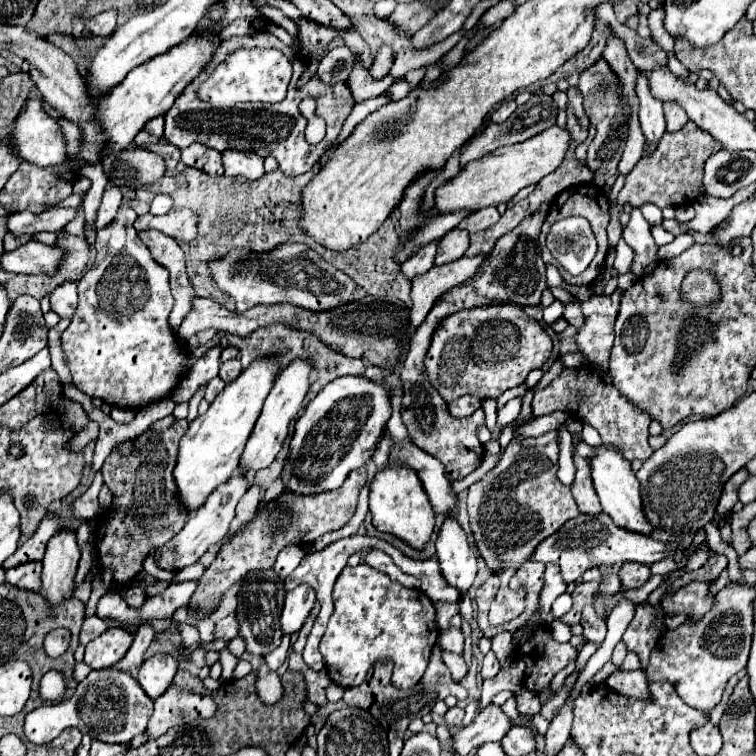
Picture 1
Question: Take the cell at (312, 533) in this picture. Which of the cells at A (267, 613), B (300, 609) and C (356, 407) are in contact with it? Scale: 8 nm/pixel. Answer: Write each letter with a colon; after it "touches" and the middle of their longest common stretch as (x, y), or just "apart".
A: touches (258, 570)
B: apart
C: touches (326, 489)

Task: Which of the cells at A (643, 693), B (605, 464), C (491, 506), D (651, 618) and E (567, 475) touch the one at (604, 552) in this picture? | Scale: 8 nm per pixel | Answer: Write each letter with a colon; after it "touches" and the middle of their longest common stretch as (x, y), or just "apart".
A: apart
B: touches (622, 527)
C: touches (555, 532)
D: apart
E: apart

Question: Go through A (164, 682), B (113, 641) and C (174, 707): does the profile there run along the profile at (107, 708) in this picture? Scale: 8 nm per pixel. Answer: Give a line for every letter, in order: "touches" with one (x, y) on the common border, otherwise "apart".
A: touches (143, 689)
B: touches (101, 668)
C: touches (150, 715)

